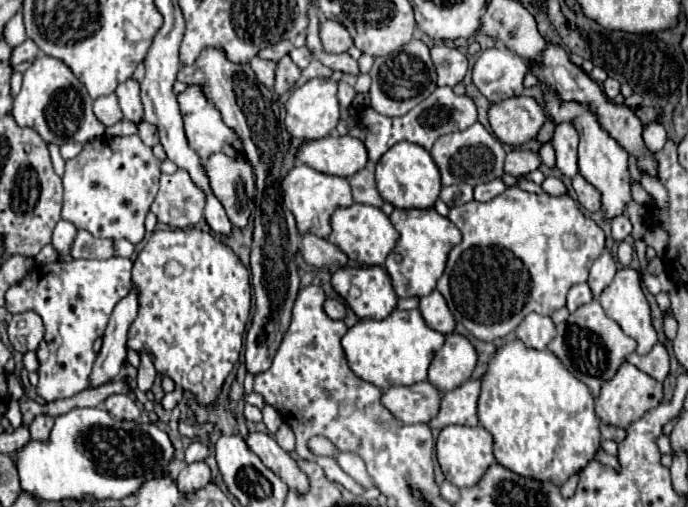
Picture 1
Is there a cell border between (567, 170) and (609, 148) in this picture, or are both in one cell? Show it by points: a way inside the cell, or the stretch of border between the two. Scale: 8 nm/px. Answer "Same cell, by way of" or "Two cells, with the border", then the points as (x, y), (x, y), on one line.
Two cells, with the border (557, 125), (568, 120), (575, 124), (576, 130), (580, 135), (577, 149), (579, 173)

